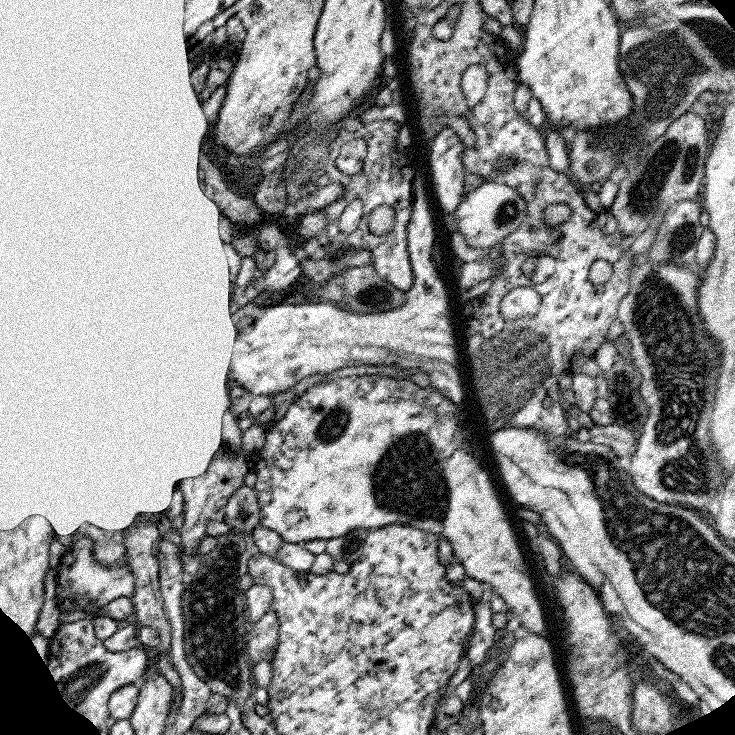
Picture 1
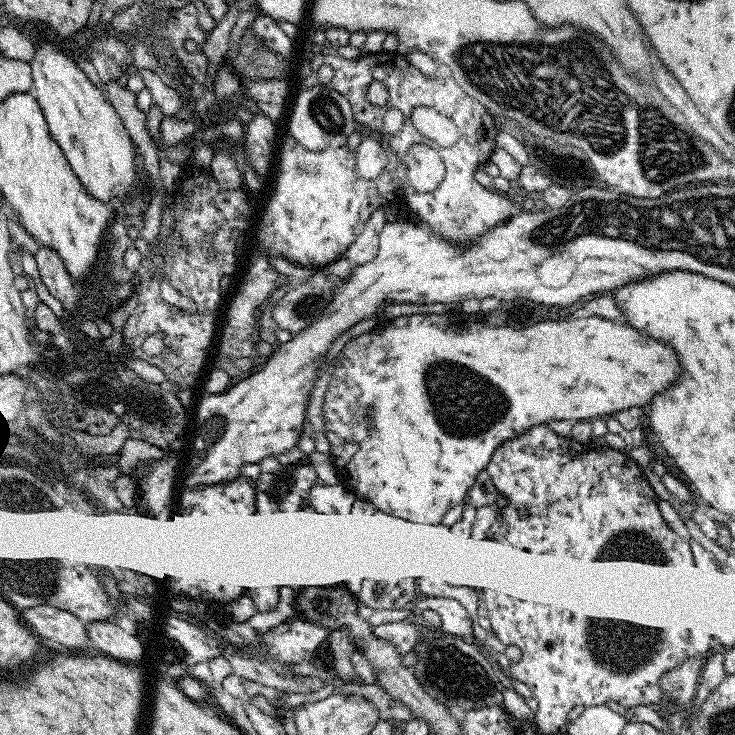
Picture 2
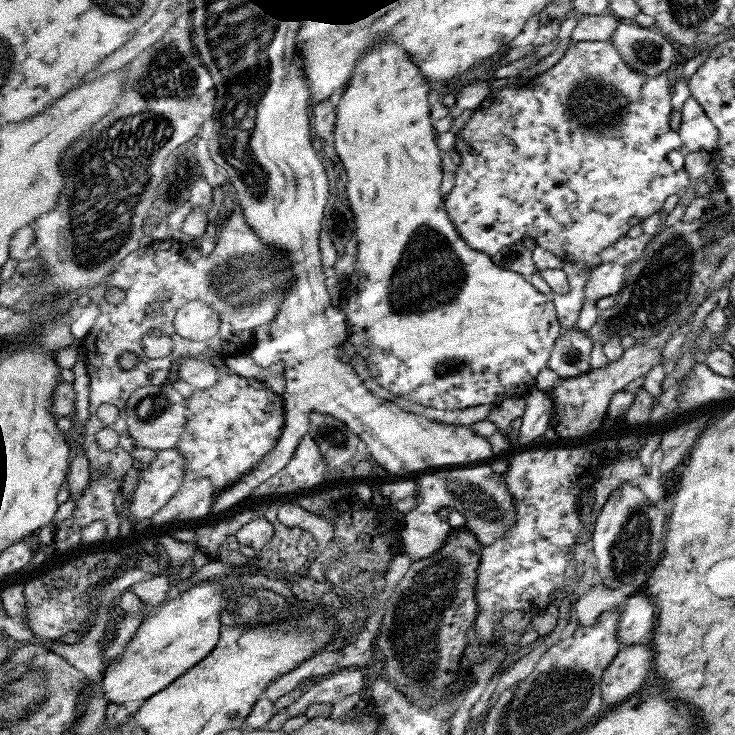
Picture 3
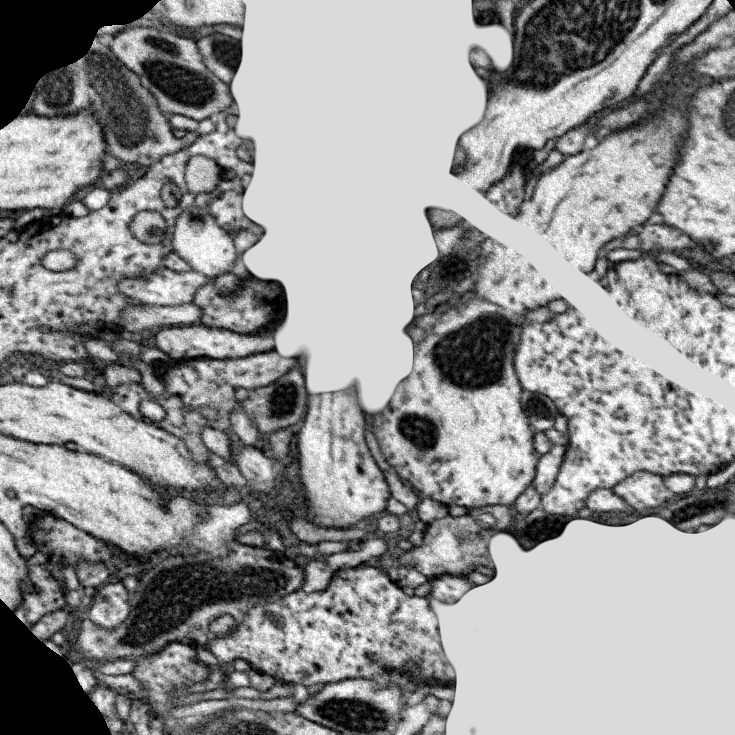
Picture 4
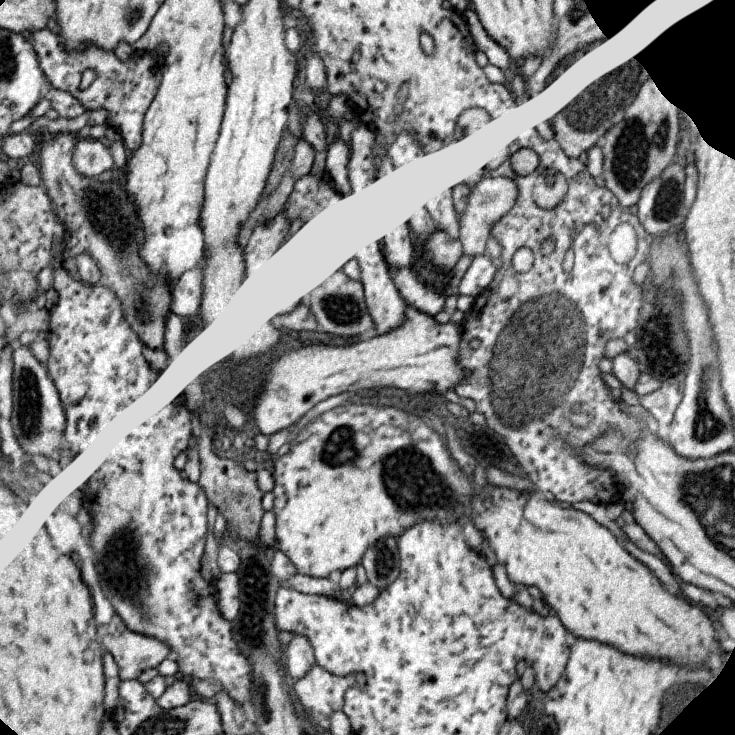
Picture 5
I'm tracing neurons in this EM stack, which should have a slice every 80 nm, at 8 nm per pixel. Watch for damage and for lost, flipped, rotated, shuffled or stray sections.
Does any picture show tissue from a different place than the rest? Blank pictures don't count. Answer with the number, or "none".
none

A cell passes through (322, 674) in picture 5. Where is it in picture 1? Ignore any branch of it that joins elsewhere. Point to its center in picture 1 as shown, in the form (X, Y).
(262, 637)

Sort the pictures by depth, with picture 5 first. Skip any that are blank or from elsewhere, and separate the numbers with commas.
5, 4, 1, 3, 2

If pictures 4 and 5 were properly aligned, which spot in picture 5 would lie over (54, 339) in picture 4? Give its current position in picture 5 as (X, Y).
(346, 55)

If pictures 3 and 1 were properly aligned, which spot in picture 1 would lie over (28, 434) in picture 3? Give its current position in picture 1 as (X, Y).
(590, 114)

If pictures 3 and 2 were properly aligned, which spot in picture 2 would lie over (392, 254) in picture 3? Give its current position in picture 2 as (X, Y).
(486, 367)

